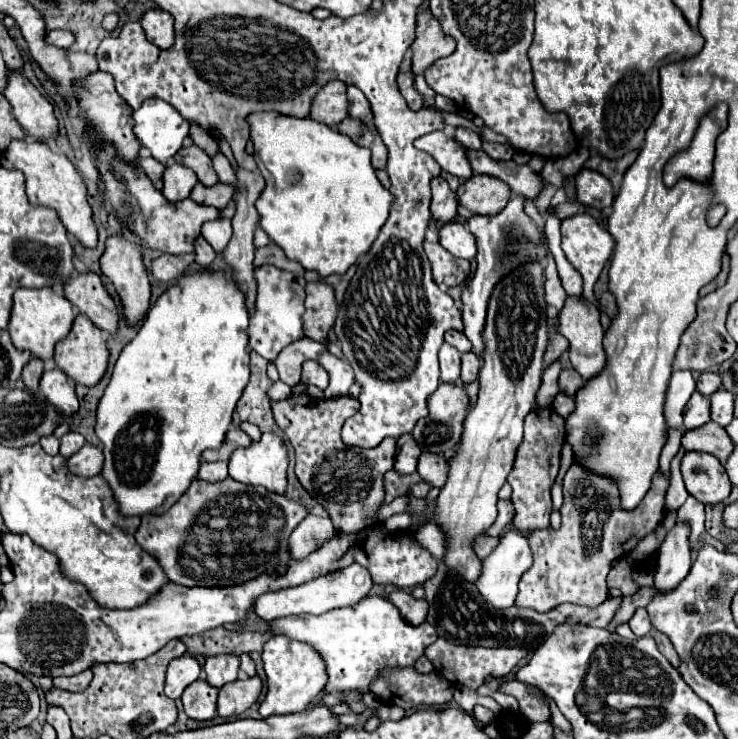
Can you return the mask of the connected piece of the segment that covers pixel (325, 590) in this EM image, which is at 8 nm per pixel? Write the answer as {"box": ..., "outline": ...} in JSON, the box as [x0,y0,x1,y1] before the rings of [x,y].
{"box":[254,563,374,621],"outline":[[[354,563],[354,565],[350,565],[342,571],[328,573],[324,577],[302,583],[298,587],[288,587],[288,589],[280,589],[280,591],[260,595],[258,601],[254,603],[254,611],[264,621],[272,621],[272,619],[286,617],[286,615],[304,615],[304,613],[322,615],[324,611],[330,611],[330,609],[354,607],[356,603],[360,603],[372,591],[372,587],[374,587],[374,581],[372,581],[370,573],[364,567],[360,567],[358,563]]]}

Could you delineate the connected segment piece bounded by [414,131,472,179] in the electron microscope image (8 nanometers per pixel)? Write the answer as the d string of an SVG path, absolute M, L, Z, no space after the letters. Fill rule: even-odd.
M434 131L434 133L418 137L414 141L414 147L430 153L436 159L436 163L442 167L442 171L456 175L460 179L472 177L472 169L466 159L464 147L458 141L446 137L444 131Z

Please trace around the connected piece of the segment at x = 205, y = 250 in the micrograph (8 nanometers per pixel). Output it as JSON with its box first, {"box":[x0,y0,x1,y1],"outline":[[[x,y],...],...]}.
{"box":[194,237,216,267],"outline":[[[198,237],[194,245],[196,245],[196,263],[204,265],[204,267],[210,267],[212,261],[216,259],[214,249],[208,245],[208,241],[204,237]]]}

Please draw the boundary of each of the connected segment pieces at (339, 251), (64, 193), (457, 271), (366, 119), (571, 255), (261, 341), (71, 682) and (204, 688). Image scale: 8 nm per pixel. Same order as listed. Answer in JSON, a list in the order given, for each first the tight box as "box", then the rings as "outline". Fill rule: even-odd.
[{"box":[246,111,394,277],"outline":[[[272,111],[252,113],[246,117],[246,123],[250,125],[250,139],[256,149],[254,159],[266,181],[266,187],[256,201],[260,227],[278,247],[282,247],[288,259],[298,261],[304,269],[314,269],[322,277],[346,273],[348,267],[356,263],[358,255],[370,249],[394,203],[394,195],[382,187],[374,167],[370,165],[370,151],[358,147],[348,135],[342,135],[310,117],[294,119]]]},{"box":[2,139,98,249],"outline":[[[24,139],[24,141],[12,141],[10,147],[6,149],[4,157],[6,157],[8,163],[2,163],[2,167],[16,169],[16,171],[24,173],[24,177],[26,177],[26,195],[28,195],[30,205],[54,209],[58,213],[58,219],[66,227],[66,231],[76,241],[80,241],[84,247],[94,249],[98,245],[98,227],[94,223],[92,207],[88,203],[86,185],[84,185],[82,177],[78,175],[78,171],[74,169],[74,165],[66,159],[66,155],[58,153],[48,143]]]},{"box":[424,243,470,287],"outline":[[[424,243],[426,255],[432,263],[432,275],[434,281],[442,287],[456,287],[460,283],[466,281],[468,273],[470,273],[470,263],[466,263],[464,259],[456,259],[452,257],[440,243]]]},{"box":[348,85,372,123],"outline":[[[354,85],[348,87],[348,115],[352,119],[362,121],[362,123],[372,123],[370,103],[364,97],[364,93],[358,87],[354,87]]]},{"box":[560,213,614,299],"outline":[[[578,213],[574,217],[564,219],[560,231],[562,231],[562,251],[564,251],[566,259],[574,265],[574,269],[580,271],[580,275],[584,279],[584,297],[592,299],[592,287],[614,251],[614,237],[606,229],[602,229],[596,223],[596,219],[590,217],[588,213]]]},{"box":[248,265,304,361],"outline":[[[262,265],[254,275],[256,279],[256,315],[250,319],[248,335],[250,349],[260,353],[264,359],[274,361],[276,355],[290,343],[304,337],[302,315],[304,315],[304,289],[296,283],[296,277],[288,271],[280,271],[270,265]]]},{"box":[54,669,92,691],"outline":[[[86,669],[78,675],[72,675],[72,677],[56,677],[54,679],[54,687],[58,689],[66,689],[66,691],[84,691],[92,681],[92,671]]]},{"box":[182,681,218,721],"outline":[[[194,681],[186,691],[182,693],[182,703],[184,711],[190,719],[196,721],[208,721],[216,717],[216,699],[218,699],[218,689],[210,687],[206,681]]]}]

